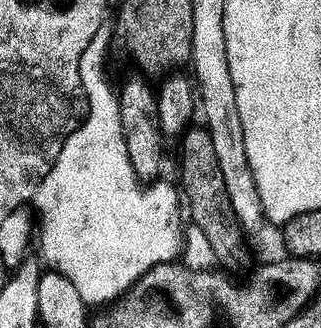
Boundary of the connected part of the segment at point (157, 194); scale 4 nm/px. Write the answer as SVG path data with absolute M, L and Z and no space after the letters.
M105 23L102 25L100 30L97 31L96 33L96 38L92 39L92 42L89 43L88 45L88 50L85 50L84 52L84 58L81 59L80 61L80 79L82 81L82 95L84 97L85 103L88 105L90 103L90 113L87 114L85 113L84 119L79 123L78 129L74 132L72 132L69 136L69 138L66 139L66 143L63 144L62 146L62 153L60 154L60 158L58 161L55 162L53 170L48 174L48 178L44 178L44 182L42 183L41 186L38 188L38 195L36 197L36 205L38 204L38 210L36 209L36 216L37 219L40 221L40 236L42 232L42 256L41 259L45 261L45 263L49 266L52 267L55 271L59 271L63 276L66 276L69 278L69 281L72 282L72 284L75 286L76 290L79 291L80 293L80 298L84 299L84 302L86 303L87 307L94 308L94 306L100 306L99 308L108 306L115 301L123 298L127 292L130 291L131 288L134 288L135 285L138 284L140 278L144 276L146 273L150 273L153 269L156 268L158 265L164 265L164 264L172 264L175 263L179 259L178 256L182 252L182 214L184 218L184 212L182 209L182 212L180 209L178 209L178 198L180 202L180 194L179 191L175 188L173 188L172 185L170 184L162 184L163 182L154 182L151 183L149 186L147 186L143 181L139 180L138 175L136 174L136 170L132 166L132 158L128 154L128 146L124 142L124 130L122 129L122 119L120 118L120 106L118 105L118 98L119 98L119 93L117 91L114 92L112 89L110 89L110 84L108 81L106 81L106 55L109 54L110 52L110 30L112 32L111 25L109 23Z

